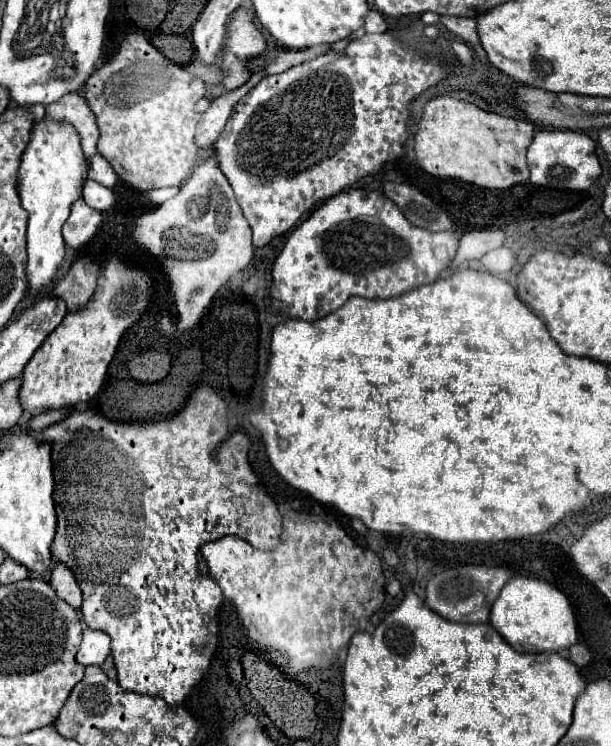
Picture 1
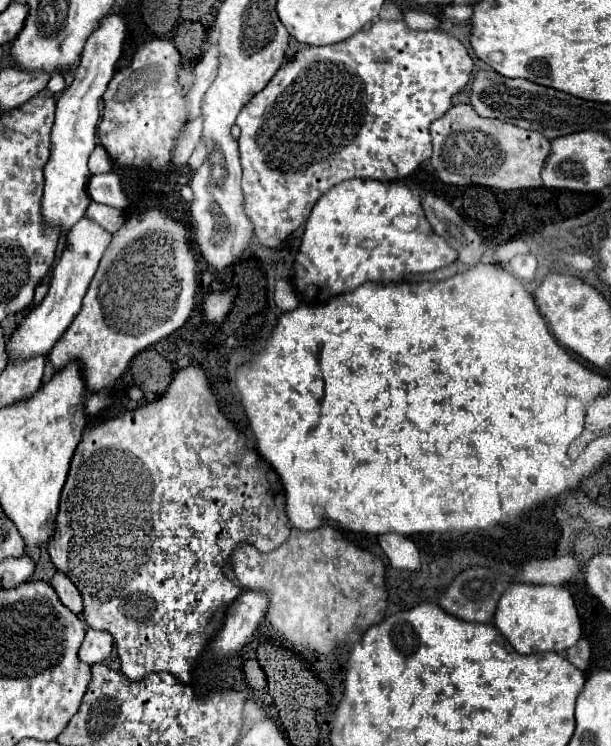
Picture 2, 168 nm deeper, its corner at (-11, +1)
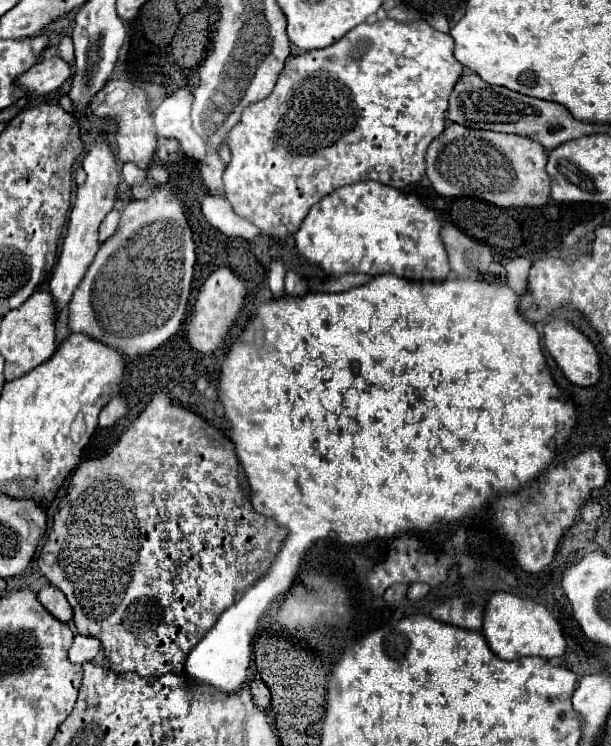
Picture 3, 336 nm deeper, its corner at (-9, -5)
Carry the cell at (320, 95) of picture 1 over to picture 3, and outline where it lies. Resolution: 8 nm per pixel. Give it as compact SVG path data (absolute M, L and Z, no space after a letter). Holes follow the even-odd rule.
M388 17L382 21L376 21L372 25L362 23L362 27L354 27L354 31L350 31L350 35L344 35L338 43L334 43L322 51L308 51L304 55L296 55L296 57L288 59L272 95L248 105L242 113L242 119L232 127L232 131L226 137L226 143L232 149L232 159L224 173L226 199L232 203L236 215L248 219L250 223L254 223L260 229L262 237L270 237L274 241L284 241L288 235L298 231L302 219L306 217L308 209L314 203L318 203L324 195L330 195L334 189L338 189L342 185L372 179L372 181L378 181L388 187L404 189L412 183L418 183L426 171L426 161L424 161L426 149L432 143L432 139L436 139L444 131L444 125L446 125L444 113L448 109L448 97L450 97L454 85L458 83L460 75L462 75L462 65L454 57L454 39L450 35L434 31L426 21L398 23Z

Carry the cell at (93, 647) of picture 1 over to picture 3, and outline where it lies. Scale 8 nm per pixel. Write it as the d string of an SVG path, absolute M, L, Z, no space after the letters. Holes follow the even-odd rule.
M76 635L74 637L74 643L70 647L70 661L72 663L86 663L86 661L92 661L100 651L100 641L94 639L94 637L86 637L86 635Z

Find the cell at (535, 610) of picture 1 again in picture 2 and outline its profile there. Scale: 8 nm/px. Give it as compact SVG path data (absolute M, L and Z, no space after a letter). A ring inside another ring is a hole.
M530 583L510 585L504 591L504 597L500 597L498 601L492 623L508 639L508 643L522 655L538 651L564 653L564 649L578 643L582 633L572 595L564 587L554 585L530 585Z

